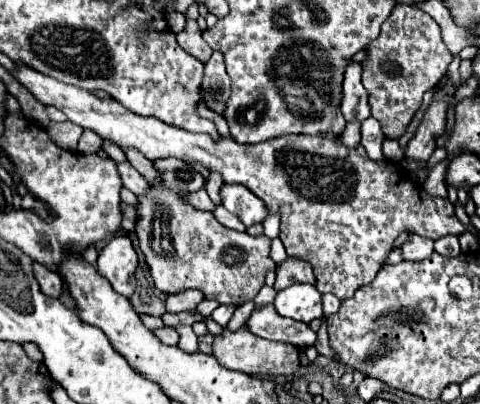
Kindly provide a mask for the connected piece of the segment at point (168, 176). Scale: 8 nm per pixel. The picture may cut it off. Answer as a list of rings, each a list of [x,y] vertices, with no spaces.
[[[155,159],[153,165],[161,173],[161,185],[149,183],[149,189],[137,197],[135,209],[139,219],[135,233],[155,287],[163,293],[199,289],[207,299],[215,299],[221,305],[243,305],[255,299],[265,285],[265,273],[275,269],[269,257],[271,239],[265,235],[251,237],[249,233],[237,233],[223,227],[213,213],[197,211],[187,201],[175,201],[175,195],[199,191],[205,183],[203,175],[181,159]]]

